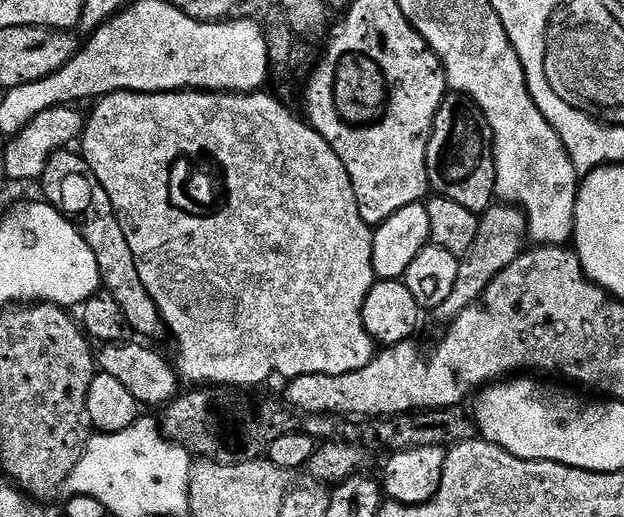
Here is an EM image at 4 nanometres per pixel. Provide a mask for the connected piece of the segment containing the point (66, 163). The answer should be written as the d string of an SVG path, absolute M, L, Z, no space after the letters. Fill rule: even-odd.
M70 148L55 150L42 173L41 186L46 193L43 194L45 201L81 229L84 244L88 244L88 248L92 248L92 256L96 256L100 283L110 293L112 300L120 304L124 320L128 320L131 331L135 335L138 333L137 337L142 340L154 340L150 338L164 334L160 308L156 308L156 300L148 296L148 288L144 288L144 280L140 280L136 256L132 256L132 247L124 236L124 228L120 228L118 213L112 208L112 200L108 200L108 192L104 192L100 180L96 180L92 168L88 168L81 153Z

